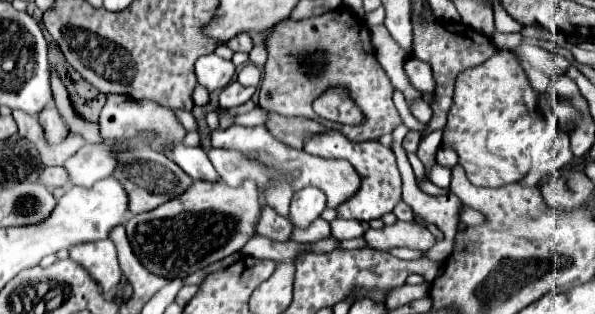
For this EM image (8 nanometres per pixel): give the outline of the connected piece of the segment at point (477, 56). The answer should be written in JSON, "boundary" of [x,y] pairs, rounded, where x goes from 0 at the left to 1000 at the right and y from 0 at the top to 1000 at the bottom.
{"boundary":[[[694,64],[694,178],[724,204],[731,255],[734,255],[734,325],[724,338],[728,344],[728,382],[721,389],[721,420],[745,408],[751,389],[751,357],[761,325],[761,287],[765,287],[765,248],[788,217],[798,217],[812,204],[818,185],[825,185],[835,166],[829,146],[825,121],[812,115],[792,83],[782,83],[775,70],[741,70],[728,64],[718,83],[701,83]]]}

